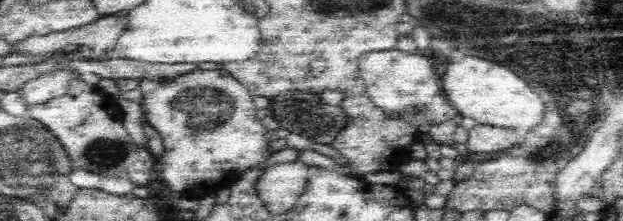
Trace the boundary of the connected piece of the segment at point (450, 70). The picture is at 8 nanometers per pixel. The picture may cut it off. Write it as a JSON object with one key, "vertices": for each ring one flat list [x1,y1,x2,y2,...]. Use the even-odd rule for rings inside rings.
{"vertices":[[465,56,458,62,449,63,440,83,448,102,459,114,474,119,478,125,516,130,522,139,526,137,526,131,544,121,546,106,532,87,514,71,486,59]]}

